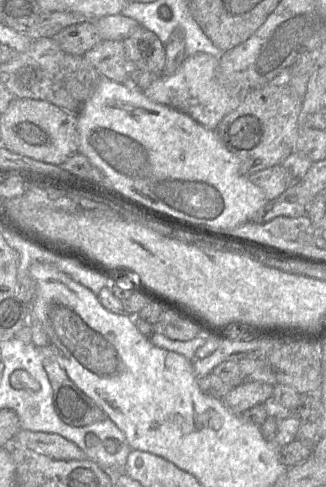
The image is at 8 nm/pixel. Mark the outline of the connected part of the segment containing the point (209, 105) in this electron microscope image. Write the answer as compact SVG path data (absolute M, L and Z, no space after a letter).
M207 53L187 56L174 74L161 76L142 91L151 101L181 111L205 128L216 130L221 120L235 110L247 94L230 93L217 81L218 64L219 59Z

